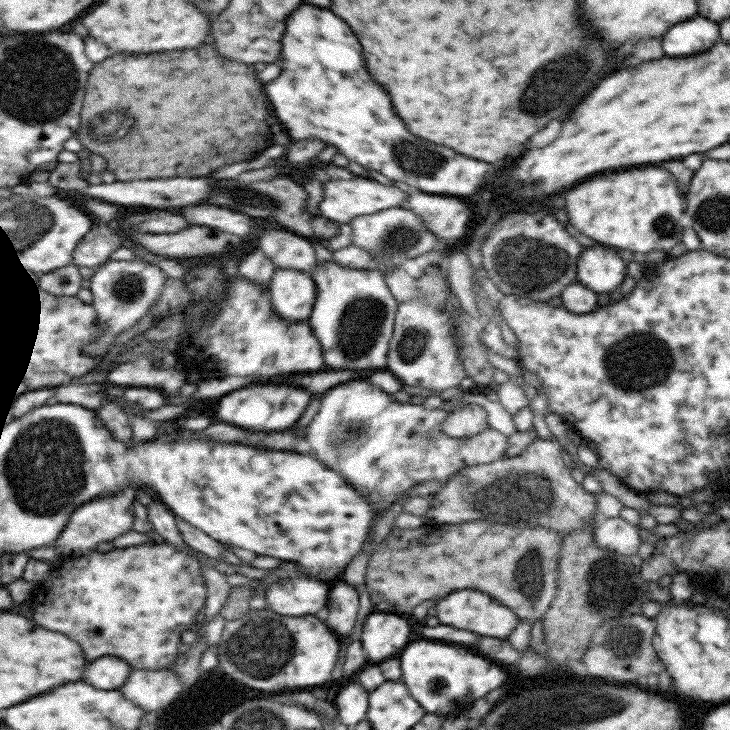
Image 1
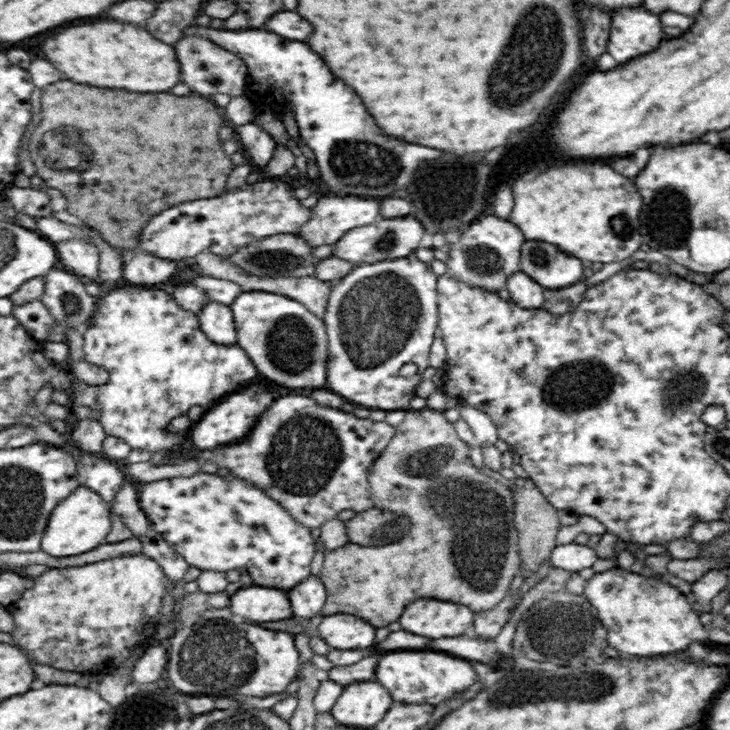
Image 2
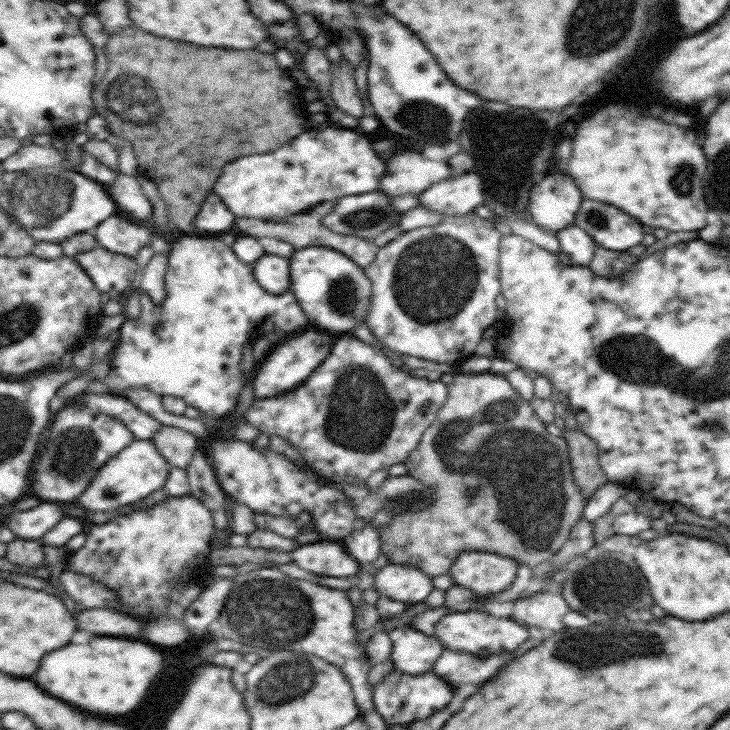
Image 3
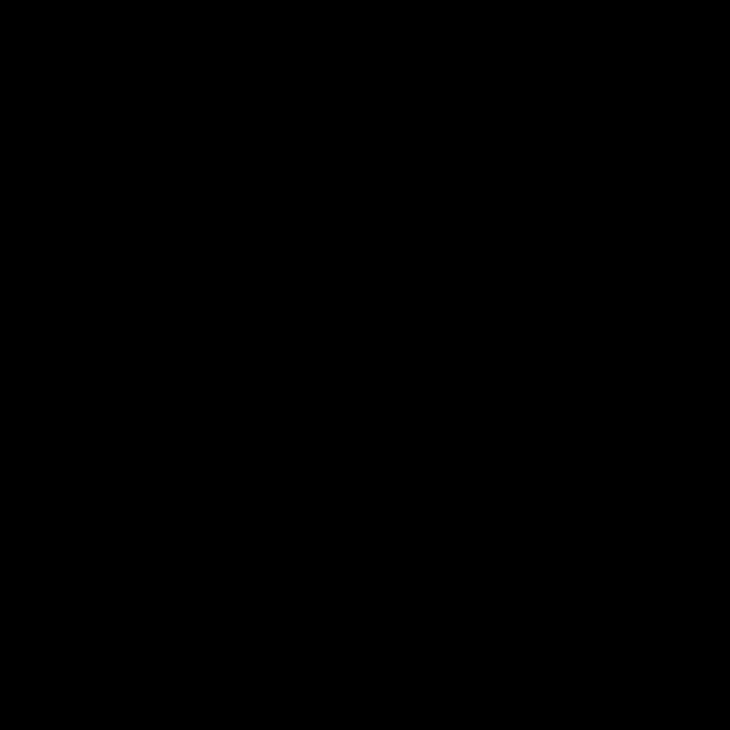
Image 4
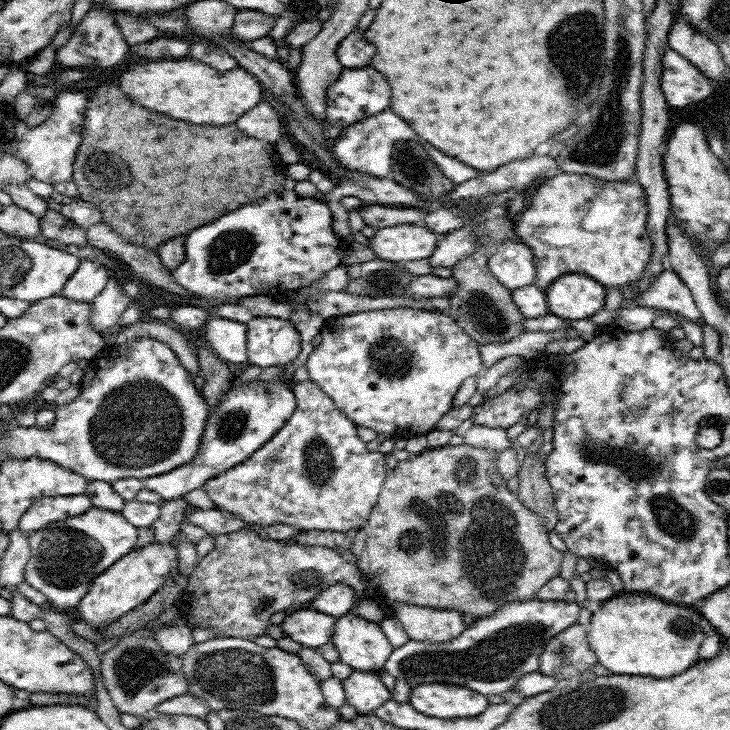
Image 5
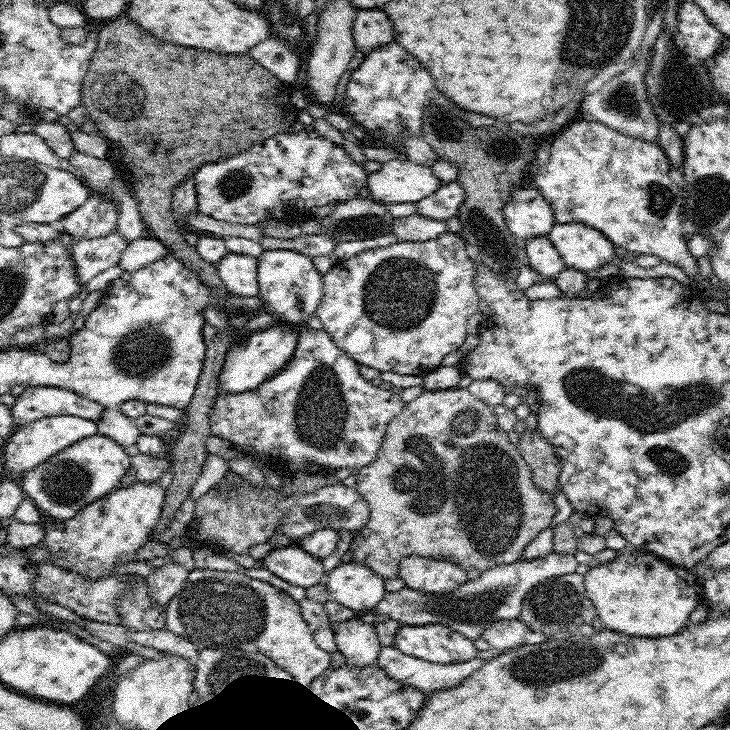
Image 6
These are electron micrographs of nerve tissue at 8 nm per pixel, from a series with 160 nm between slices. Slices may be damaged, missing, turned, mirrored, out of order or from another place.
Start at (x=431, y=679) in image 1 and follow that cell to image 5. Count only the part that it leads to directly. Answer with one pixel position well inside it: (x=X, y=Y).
(x=436, y=701)

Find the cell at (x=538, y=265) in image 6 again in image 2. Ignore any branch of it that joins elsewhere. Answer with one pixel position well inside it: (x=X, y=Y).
(x=522, y=291)

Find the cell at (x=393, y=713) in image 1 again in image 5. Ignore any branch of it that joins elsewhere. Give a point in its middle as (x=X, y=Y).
(x=364, y=690)

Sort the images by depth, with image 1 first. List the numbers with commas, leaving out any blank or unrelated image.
1, 2, 3, 6, 5

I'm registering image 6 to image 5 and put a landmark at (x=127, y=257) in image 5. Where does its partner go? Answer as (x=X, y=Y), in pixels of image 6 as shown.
(x=139, y=183)

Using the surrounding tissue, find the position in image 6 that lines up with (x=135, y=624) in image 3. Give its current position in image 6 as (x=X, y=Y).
(x=85, y=619)

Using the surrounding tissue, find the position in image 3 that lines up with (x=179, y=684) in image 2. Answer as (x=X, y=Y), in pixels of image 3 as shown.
(x=230, y=639)

